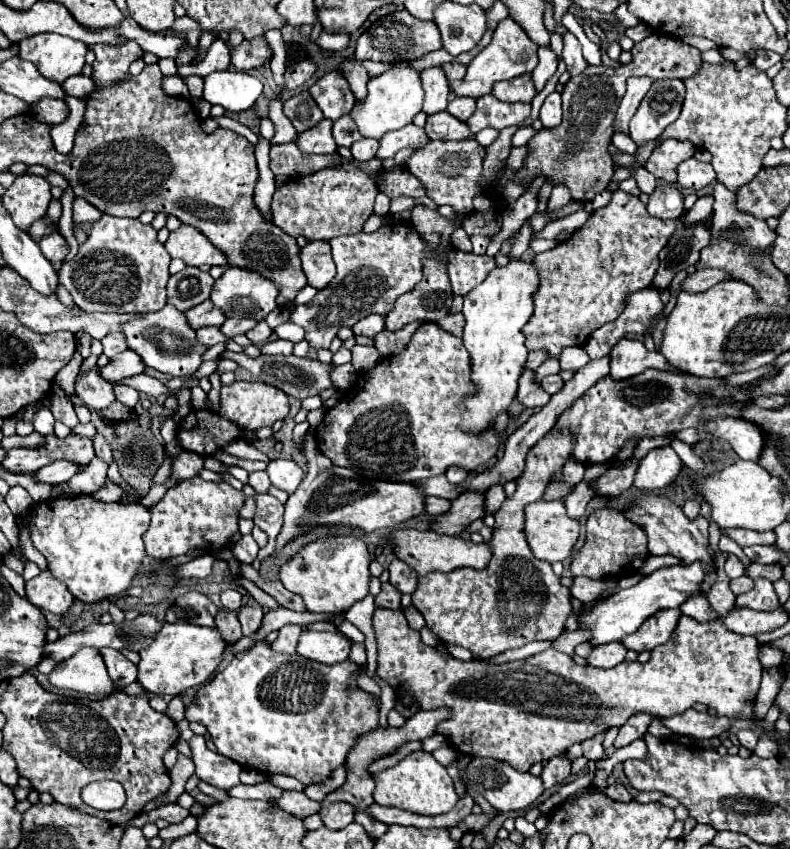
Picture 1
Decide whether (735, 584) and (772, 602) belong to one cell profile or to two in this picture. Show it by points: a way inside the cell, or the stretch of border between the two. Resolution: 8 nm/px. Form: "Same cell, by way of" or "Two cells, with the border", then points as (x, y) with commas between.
Two cells, with the border (737, 596), (741, 595), (742, 593), (747, 593), (748, 591), (751, 591), (755, 585), (754, 579)

